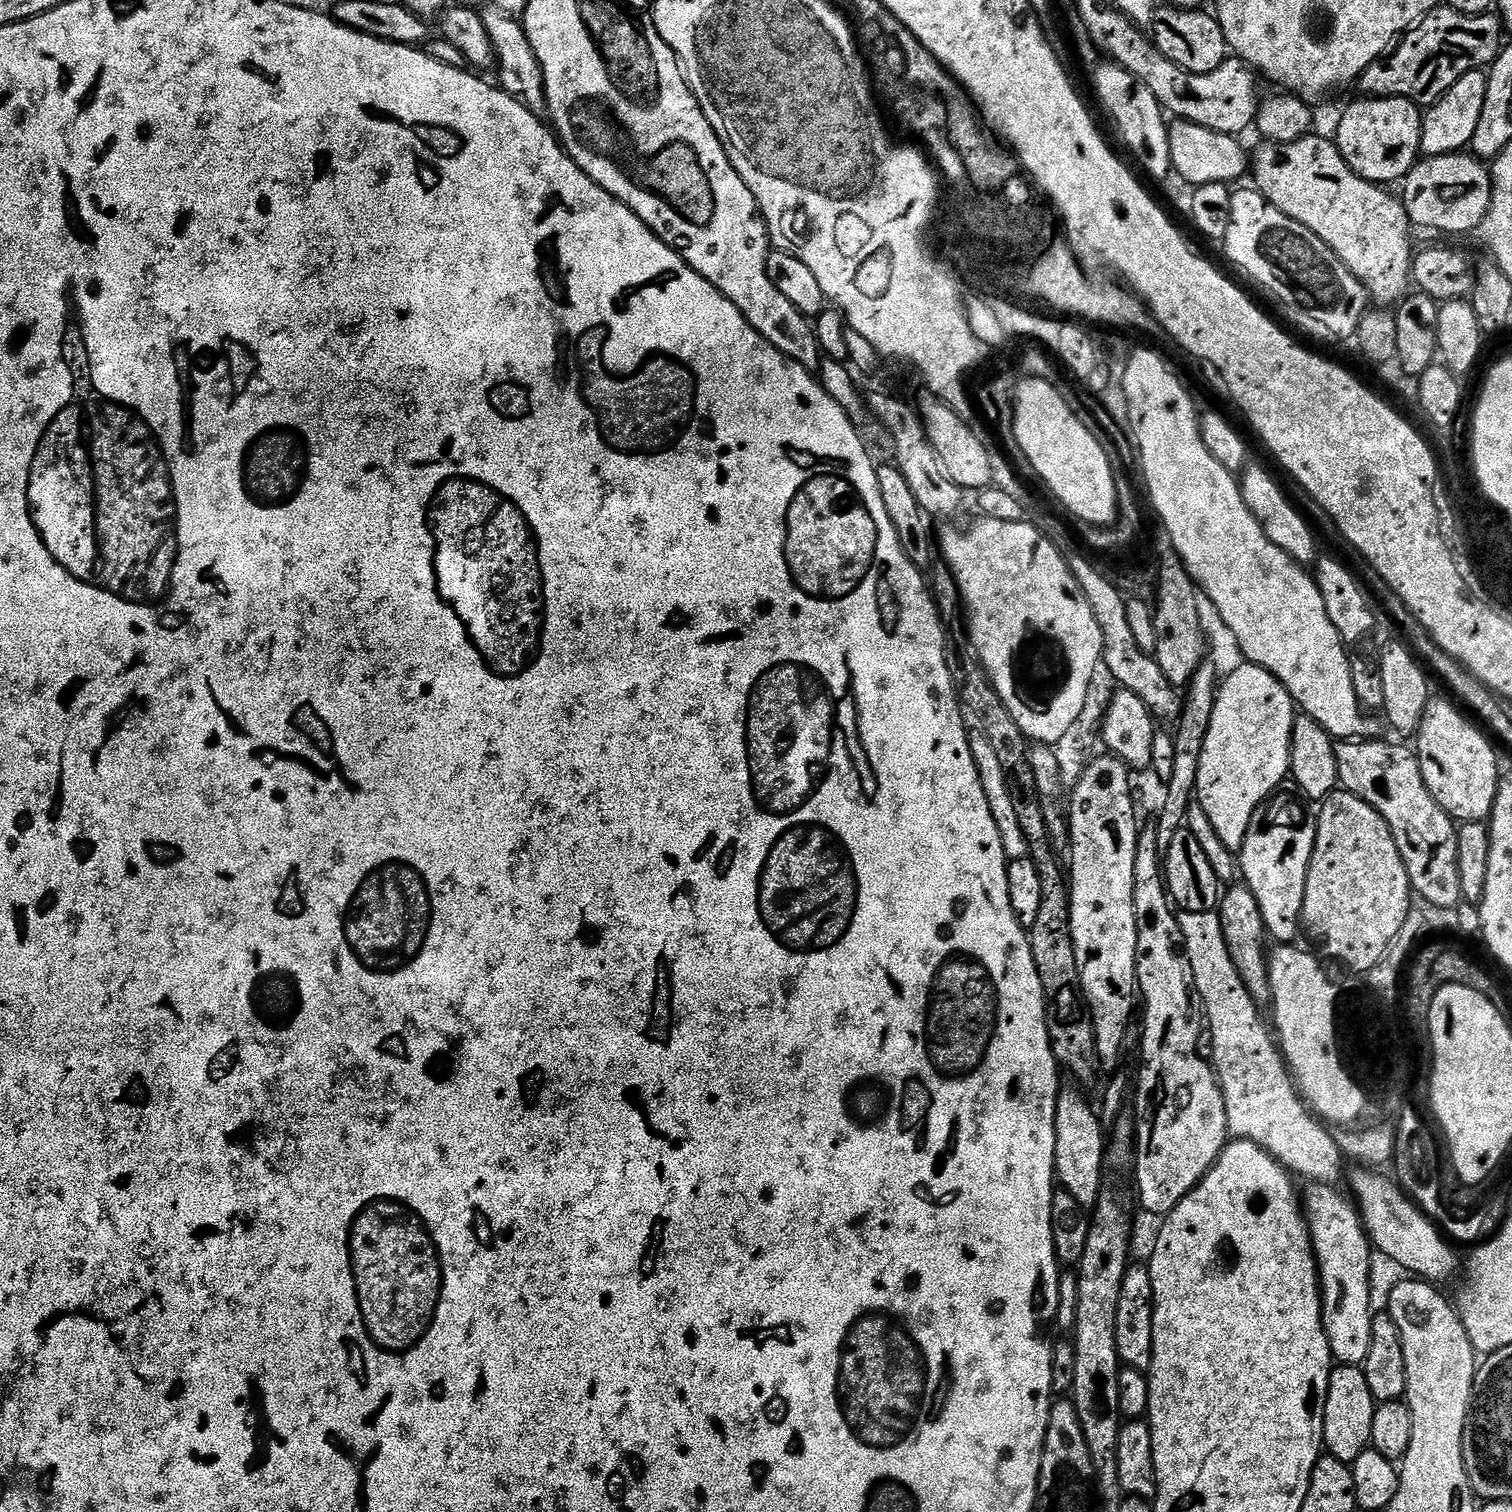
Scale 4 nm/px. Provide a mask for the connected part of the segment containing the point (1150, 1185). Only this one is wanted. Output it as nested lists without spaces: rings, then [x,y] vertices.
[[[1149,826],[1148,829],[1139,833],[1136,841],[1136,857],[1134,858],[1134,918],[1138,926],[1138,950],[1136,951],[1136,987],[1139,995],[1144,995],[1144,1037],[1140,1040],[1140,1081],[1135,1081],[1134,1096],[1136,1092],[1136,1110],[1135,1116],[1135,1163],[1136,1170],[1136,1192],[1140,1195],[1140,1204],[1148,1212],[1153,1212],[1157,1218],[1163,1218],[1186,1198],[1200,1185],[1201,1178],[1216,1165],[1216,1159],[1224,1153],[1225,1148],[1230,1143],[1228,1135],[1228,1123],[1226,1122],[1226,1102],[1222,1098],[1220,1081],[1216,1078],[1216,1073],[1209,1061],[1204,1060],[1196,1051],[1200,1048],[1200,1028],[1202,1032],[1202,1008],[1198,1003],[1196,989],[1192,987],[1192,971],[1190,962],[1184,950],[1184,935],[1180,929],[1180,918],[1177,909],[1174,907],[1169,894],[1168,886],[1164,878],[1164,869],[1162,867],[1162,855],[1158,850],[1158,834],[1155,827]]]

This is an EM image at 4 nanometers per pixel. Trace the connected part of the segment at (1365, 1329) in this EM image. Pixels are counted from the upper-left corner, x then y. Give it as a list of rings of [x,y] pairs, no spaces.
[[[1313,1184],[1307,1185],[1308,1189],[1302,1192],[1302,1211],[1308,1222],[1308,1230],[1312,1234],[1312,1249],[1316,1251],[1316,1264],[1320,1268],[1320,1301],[1324,1307],[1324,1329],[1330,1342],[1332,1359],[1340,1366],[1360,1366],[1363,1365],[1366,1354],[1370,1354],[1370,1334],[1372,1333],[1372,1318],[1374,1307],[1372,1308],[1372,1256],[1374,1249],[1371,1240],[1368,1239],[1368,1233],[1364,1231],[1364,1222],[1360,1219],[1360,1213],[1351,1203],[1348,1204],[1342,1197],[1336,1193],[1337,1189],[1330,1184]]]

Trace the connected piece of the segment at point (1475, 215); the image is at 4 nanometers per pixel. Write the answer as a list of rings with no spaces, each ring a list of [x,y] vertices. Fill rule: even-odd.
[[[1467,151],[1451,152],[1445,156],[1429,156],[1421,159],[1402,181],[1404,209],[1417,229],[1433,228],[1436,232],[1472,232],[1484,223],[1484,215],[1492,201],[1492,173],[1489,165],[1476,159]]]

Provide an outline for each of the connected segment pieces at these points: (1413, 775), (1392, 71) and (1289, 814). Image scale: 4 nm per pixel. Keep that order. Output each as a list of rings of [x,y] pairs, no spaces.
[[[1357,738],[1340,740],[1336,744],[1336,761],[1340,775],[1339,787],[1345,792],[1362,798],[1390,826],[1396,839],[1398,850],[1402,854],[1403,865],[1406,866],[1413,891],[1432,905],[1445,909],[1455,909],[1463,901],[1461,876],[1458,874],[1458,824],[1451,816],[1438,806],[1438,802],[1430,794],[1426,782],[1422,778],[1420,758],[1407,743],[1387,744],[1381,738]]]
[[[1441,6],[1436,8],[1434,11],[1428,13],[1419,24],[1408,29],[1407,32],[1403,33],[1402,39],[1383,56],[1372,63],[1372,65],[1360,75],[1358,81],[1358,88],[1361,88],[1361,93],[1367,94],[1369,97],[1375,98],[1377,96],[1397,96],[1398,98],[1406,98],[1407,100],[1413,100],[1418,106],[1431,106],[1436,103],[1437,100],[1442,99],[1444,95],[1450,90],[1450,86],[1454,86],[1458,82],[1458,78],[1462,78],[1462,74],[1467,72],[1474,72],[1477,70],[1487,69],[1489,66],[1496,61],[1496,56],[1500,52],[1502,47],[1502,39],[1500,40],[1500,32],[1502,33],[1502,25],[1500,23],[1500,17],[1496,14],[1485,14],[1482,16],[1467,16],[1461,12],[1455,12],[1453,8],[1447,6]]]
[[[1280,804],[1276,808],[1276,821],[1268,828],[1268,820],[1264,814],[1258,814],[1250,822],[1250,830],[1246,834],[1246,842],[1238,853],[1238,868],[1244,874],[1243,883],[1258,898],[1258,910],[1262,910],[1264,927],[1267,935],[1272,936],[1280,946],[1288,946],[1299,932],[1302,932],[1302,913],[1304,910],[1304,891],[1308,877],[1308,863],[1316,841],[1315,811],[1307,812],[1304,808],[1295,808],[1292,804]]]

